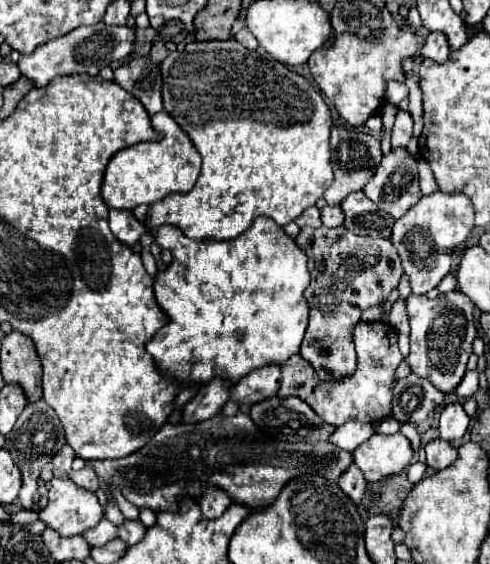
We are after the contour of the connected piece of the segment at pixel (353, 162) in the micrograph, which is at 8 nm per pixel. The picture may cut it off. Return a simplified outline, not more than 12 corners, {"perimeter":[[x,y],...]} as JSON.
{"perimeter":[[331,128],[327,204],[369,182],[381,162],[375,136]]}

